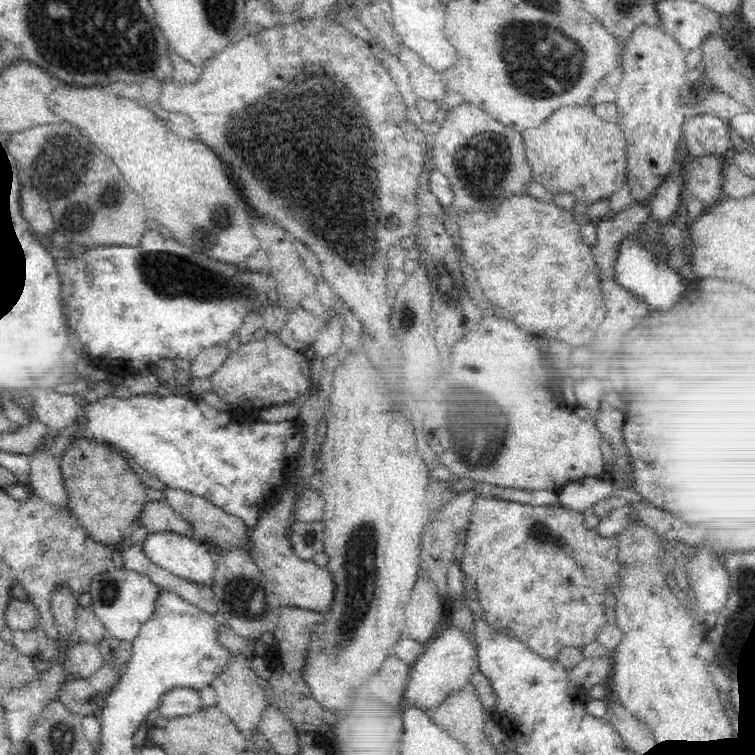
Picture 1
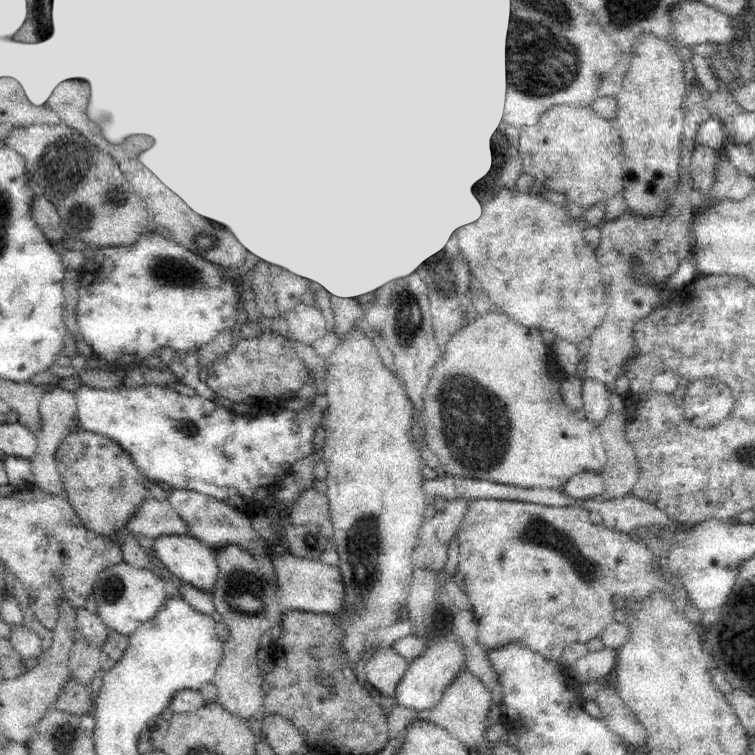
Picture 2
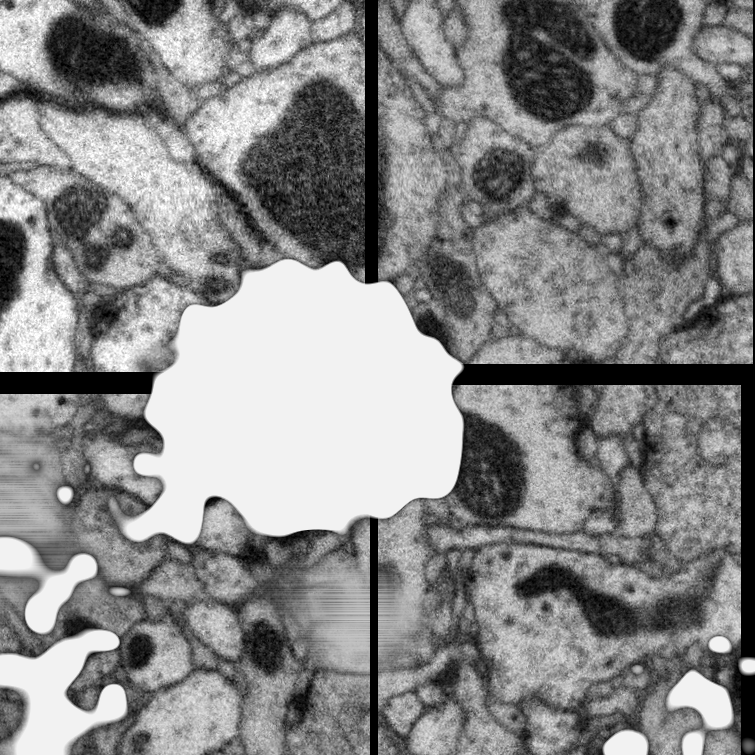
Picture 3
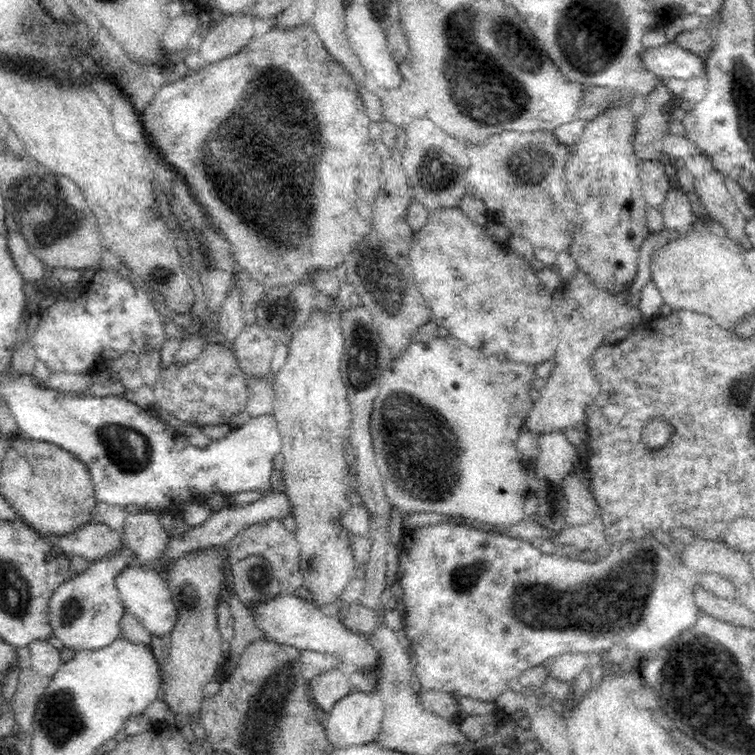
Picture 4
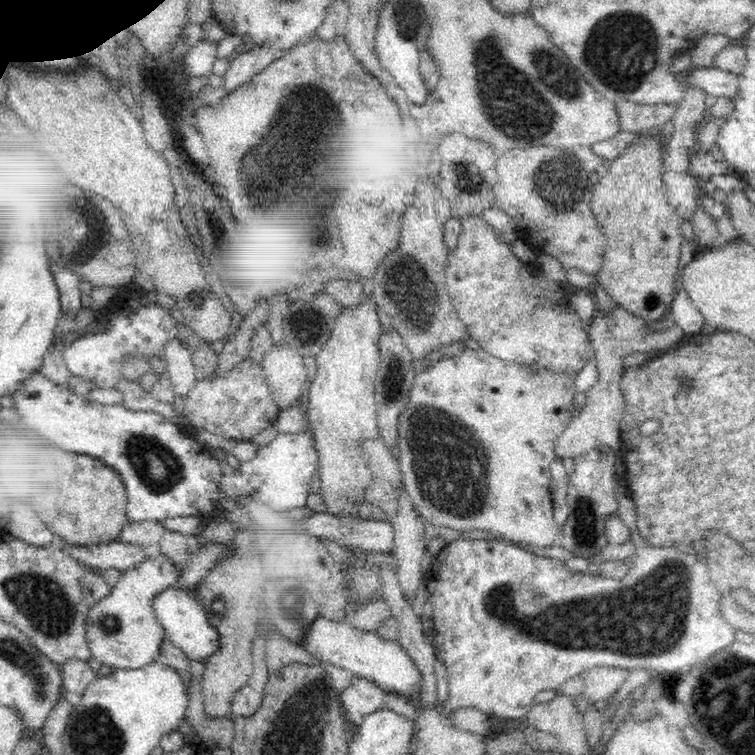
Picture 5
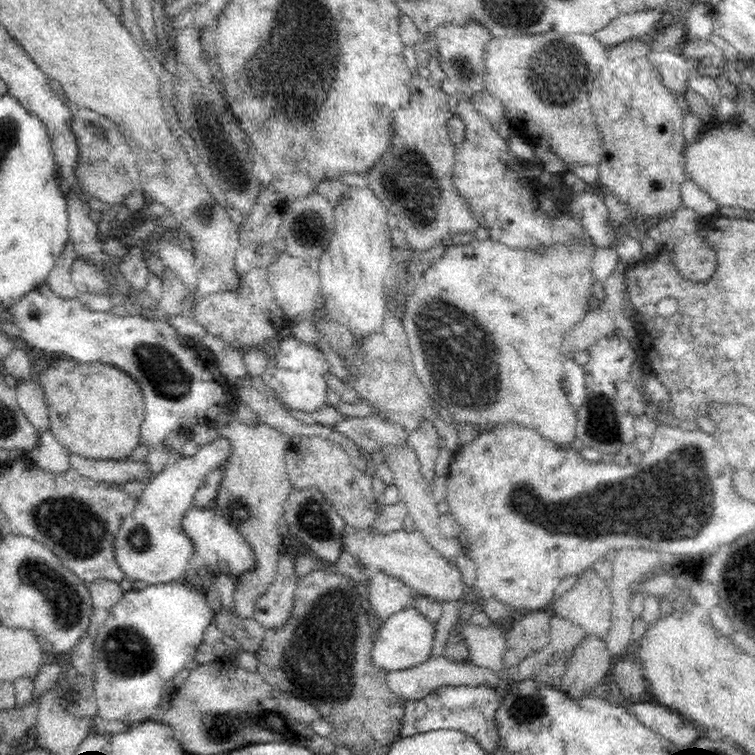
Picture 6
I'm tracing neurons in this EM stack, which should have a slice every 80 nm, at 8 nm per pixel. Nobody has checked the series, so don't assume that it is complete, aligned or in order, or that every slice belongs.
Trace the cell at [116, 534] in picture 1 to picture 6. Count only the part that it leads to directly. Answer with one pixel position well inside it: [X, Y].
[94, 411]

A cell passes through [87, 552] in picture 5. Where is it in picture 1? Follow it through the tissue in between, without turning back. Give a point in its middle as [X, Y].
[158, 517]

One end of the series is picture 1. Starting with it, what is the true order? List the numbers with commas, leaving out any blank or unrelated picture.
1, 2, 3, 4, 5, 6

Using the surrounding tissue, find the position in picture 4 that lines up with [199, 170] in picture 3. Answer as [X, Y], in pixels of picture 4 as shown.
[148, 157]

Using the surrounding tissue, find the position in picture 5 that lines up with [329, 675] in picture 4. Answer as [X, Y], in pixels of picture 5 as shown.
[361, 694]

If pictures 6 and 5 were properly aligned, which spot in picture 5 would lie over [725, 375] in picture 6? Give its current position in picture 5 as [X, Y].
[711, 492]

